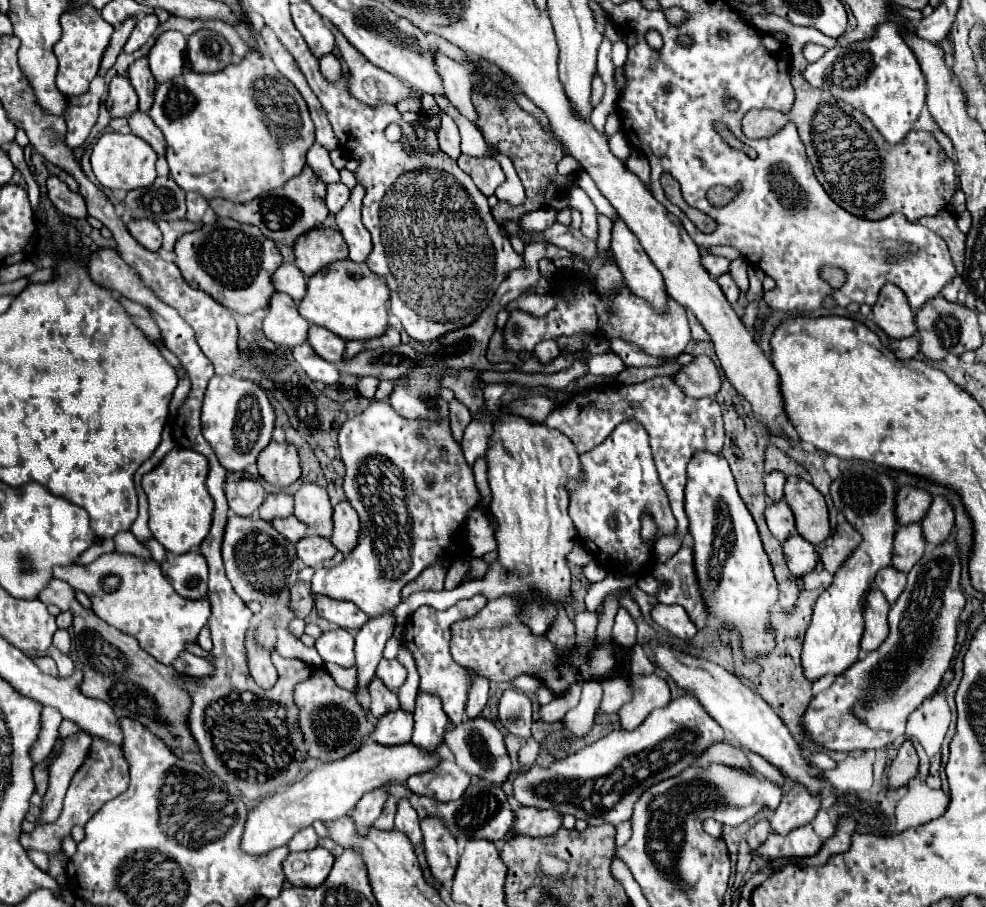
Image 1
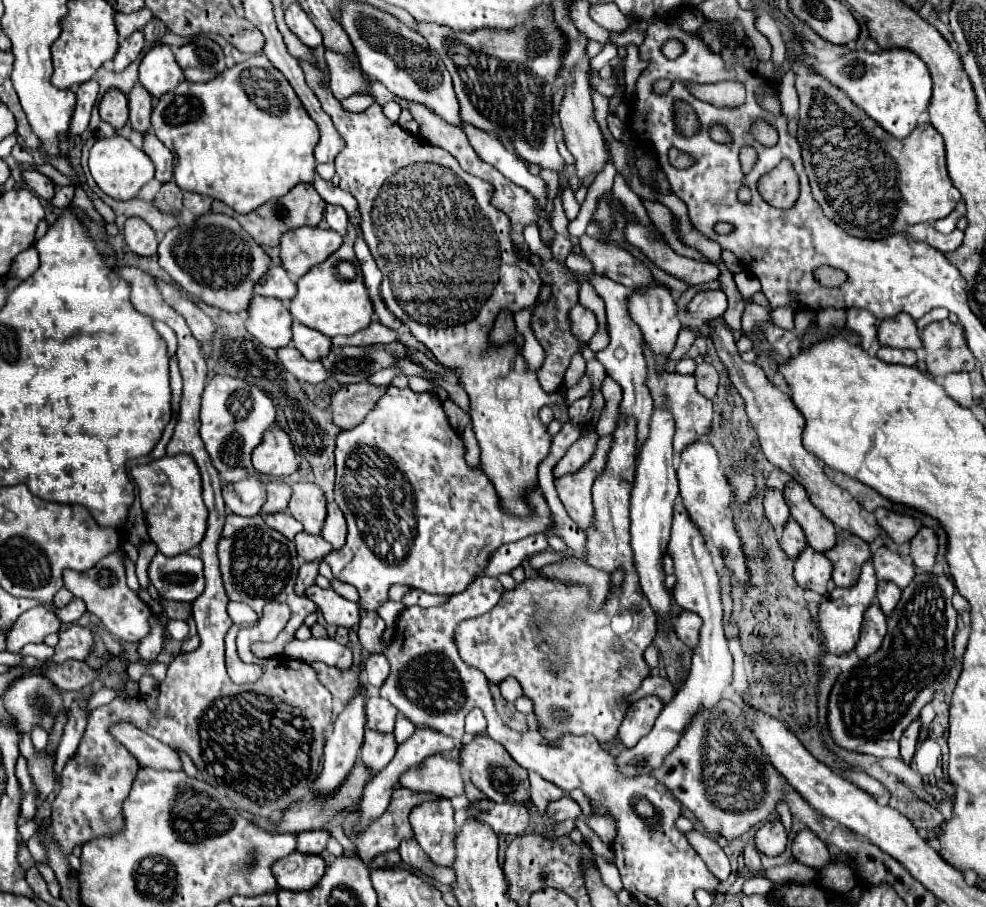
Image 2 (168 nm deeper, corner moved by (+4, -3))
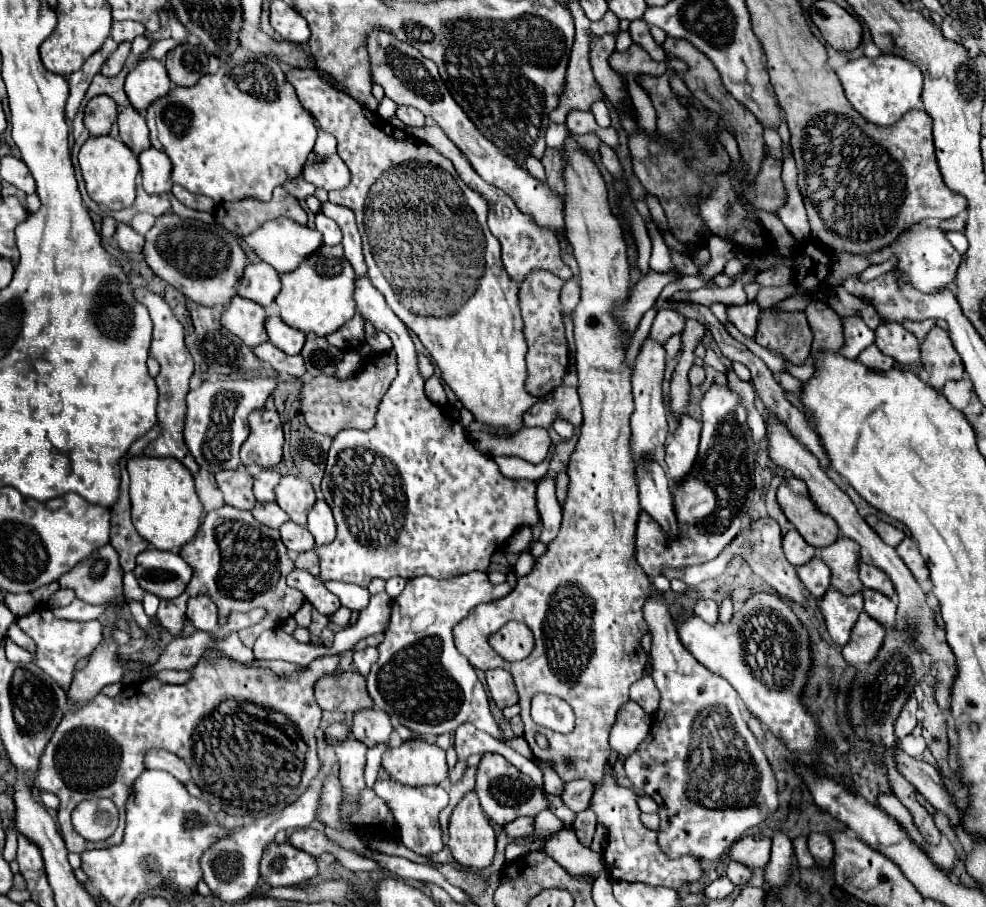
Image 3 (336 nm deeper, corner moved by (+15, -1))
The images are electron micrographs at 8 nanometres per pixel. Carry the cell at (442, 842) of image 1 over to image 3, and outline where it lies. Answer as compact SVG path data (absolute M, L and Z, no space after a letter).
M379 780L373 786L373 790L375 790L377 796L381 796L389 804L389 808L391 808L395 820L397 820L397 826L399 826L399 840L409 850L413 850L415 854L427 856L427 858L433 856L433 854L437 854L439 850L443 850L441 828L439 828L439 812L449 802L449 796L447 796L447 792L445 792L443 786L411 788L411 786L393 782L393 780Z

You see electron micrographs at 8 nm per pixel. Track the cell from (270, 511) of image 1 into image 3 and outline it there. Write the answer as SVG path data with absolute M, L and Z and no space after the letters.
M255 470L253 472L253 492L255 492L255 498L259 502L273 502L275 500L275 486L279 484L281 480L281 474L275 472L275 470Z

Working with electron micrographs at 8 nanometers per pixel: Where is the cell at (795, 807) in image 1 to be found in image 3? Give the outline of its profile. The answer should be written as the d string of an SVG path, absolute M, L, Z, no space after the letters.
M757 834L757 836L743 836L731 846L731 858L747 864L749 868L763 868L769 864L771 852L771 838Z

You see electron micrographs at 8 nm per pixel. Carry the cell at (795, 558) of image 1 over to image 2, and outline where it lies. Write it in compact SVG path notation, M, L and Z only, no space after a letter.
M806 548L800 554L800 560L796 560L794 578L802 588L814 590L824 596L828 582L832 578L832 570L832 562L822 552Z

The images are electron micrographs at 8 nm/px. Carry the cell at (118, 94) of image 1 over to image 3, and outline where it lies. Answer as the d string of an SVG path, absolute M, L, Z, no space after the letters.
M95 96L85 108L85 128L91 136L109 134L113 122L117 120L117 104L109 96Z

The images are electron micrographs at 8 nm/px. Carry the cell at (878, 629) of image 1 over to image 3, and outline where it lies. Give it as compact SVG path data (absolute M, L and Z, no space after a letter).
M861 612L853 626L849 642L843 646L843 658L851 664L867 664L875 658L885 638L885 628L877 624L867 612Z

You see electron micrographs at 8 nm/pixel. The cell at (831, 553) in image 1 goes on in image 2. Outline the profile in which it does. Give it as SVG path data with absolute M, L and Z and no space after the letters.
M840 532L836 546L826 552L826 558L834 564L834 584L840 588L850 588L858 582L862 564L872 558L872 550L854 534Z

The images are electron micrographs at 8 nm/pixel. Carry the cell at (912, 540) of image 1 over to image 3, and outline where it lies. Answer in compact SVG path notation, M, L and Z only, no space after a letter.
M861 562L859 564L859 578L865 588L871 588L871 590L883 592L889 598L895 598L893 582L889 580L889 576L885 576L885 572L881 572L881 568L873 568L871 564Z

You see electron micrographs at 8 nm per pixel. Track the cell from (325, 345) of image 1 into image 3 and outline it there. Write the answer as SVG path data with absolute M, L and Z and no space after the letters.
M269 316L265 320L265 330L271 338L271 342L289 354L299 354L303 344L305 344L305 334L301 330L285 326L285 322L279 316Z

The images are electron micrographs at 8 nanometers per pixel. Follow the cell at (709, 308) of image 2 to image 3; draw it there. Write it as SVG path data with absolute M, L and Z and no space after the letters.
M663 308L655 316L655 322L651 326L651 336L663 344L669 336L679 334L683 330L685 330L685 316L681 316L679 312L673 312L669 308Z

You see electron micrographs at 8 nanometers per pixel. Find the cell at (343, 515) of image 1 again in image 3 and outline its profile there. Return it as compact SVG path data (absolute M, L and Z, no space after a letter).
M317 500L315 506L311 508L307 528L313 534L317 546L331 544L335 540L335 520L333 520L331 508L327 506L325 500Z

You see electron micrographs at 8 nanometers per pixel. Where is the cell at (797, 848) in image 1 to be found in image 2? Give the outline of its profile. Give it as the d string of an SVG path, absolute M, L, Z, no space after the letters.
M802 830L792 844L792 854L798 862L812 866L812 868L822 868L830 862L830 852L826 842L822 842L812 830Z

